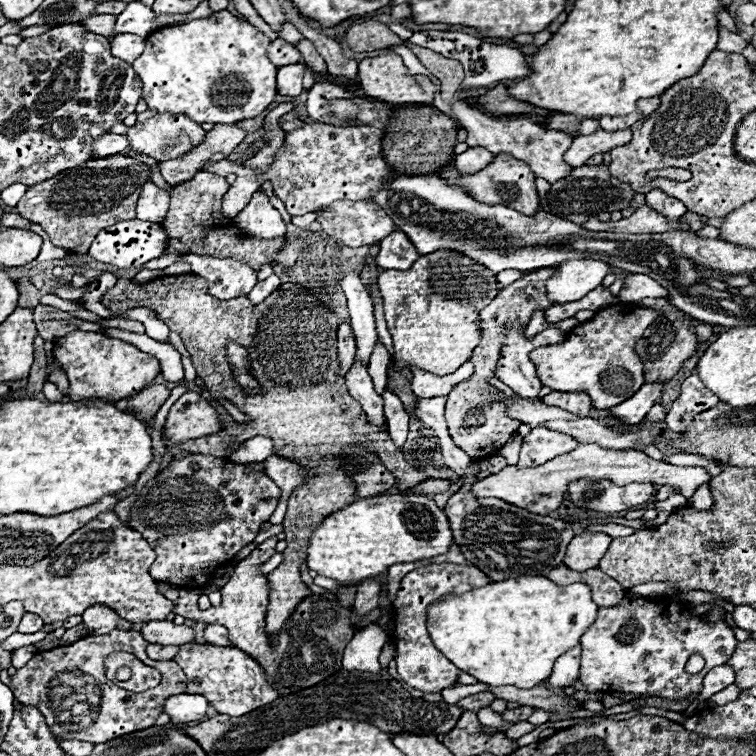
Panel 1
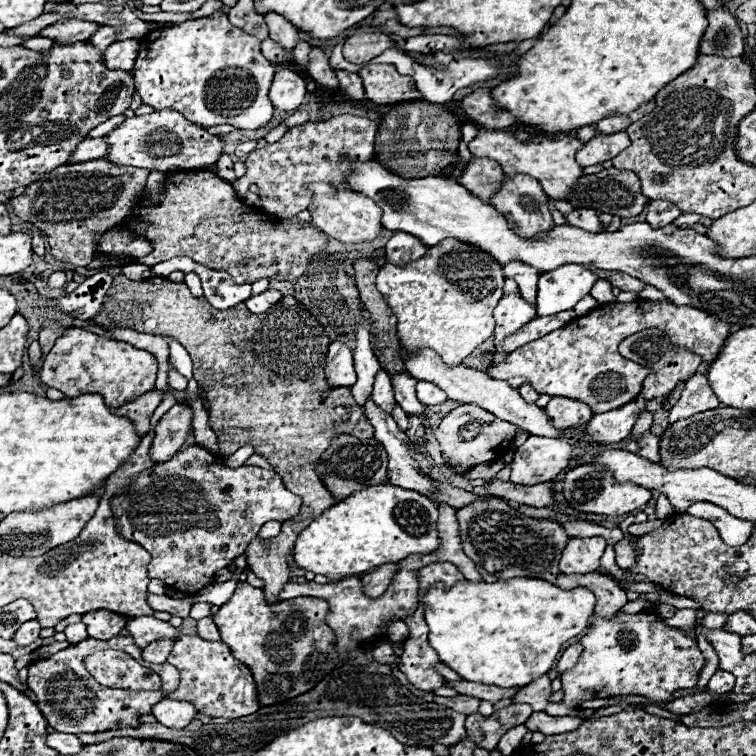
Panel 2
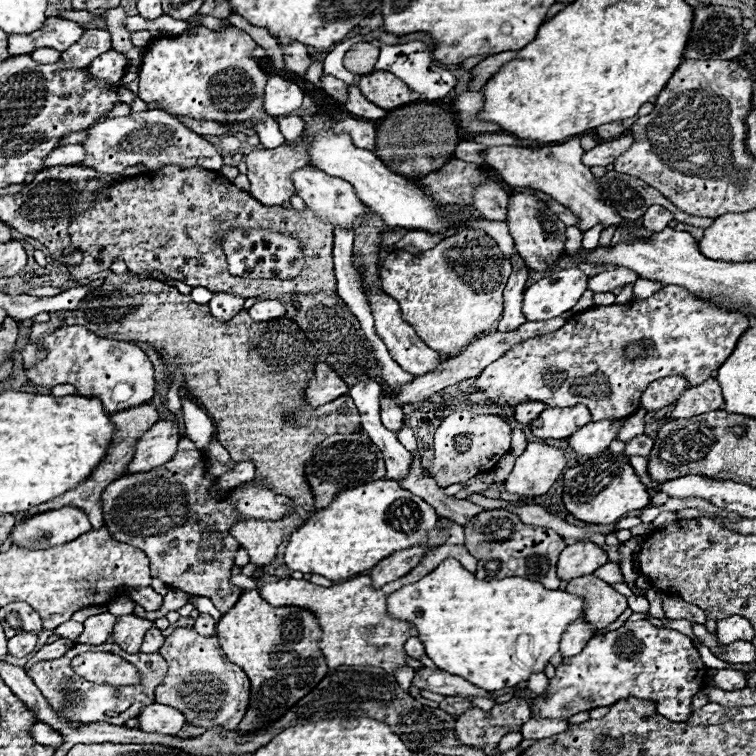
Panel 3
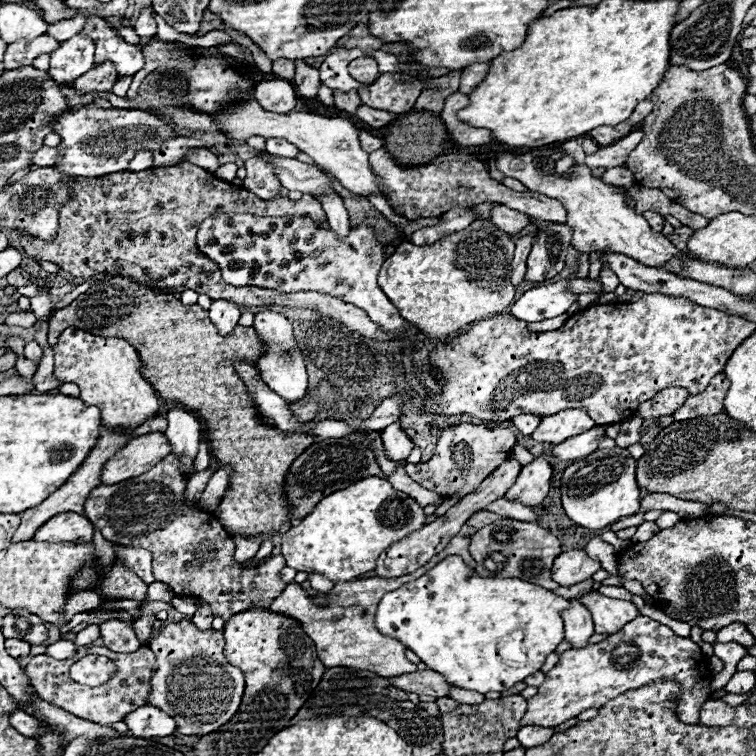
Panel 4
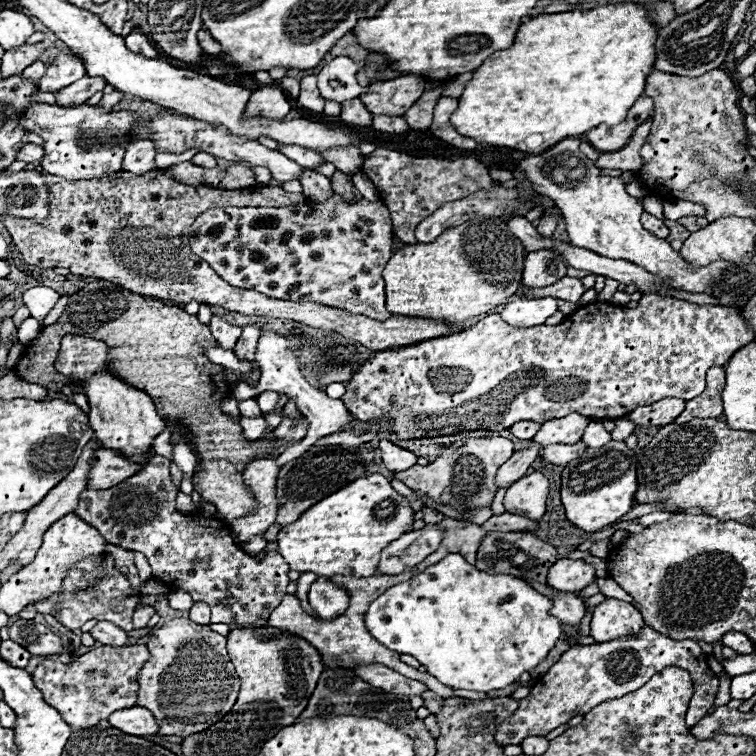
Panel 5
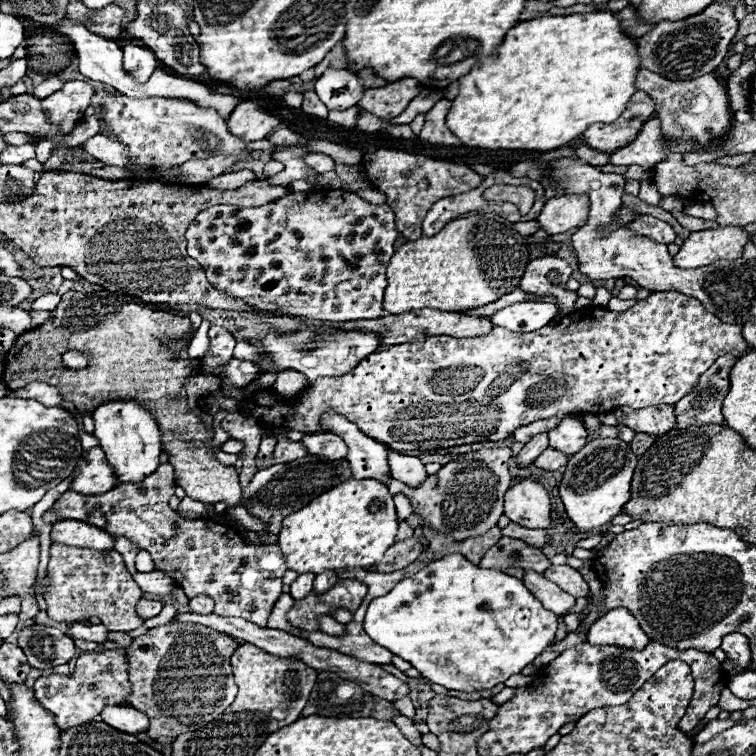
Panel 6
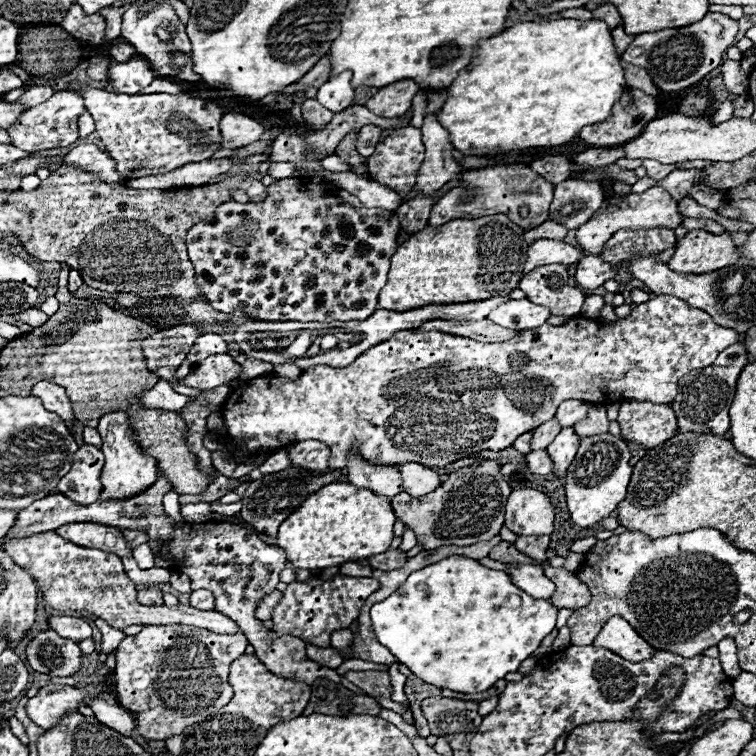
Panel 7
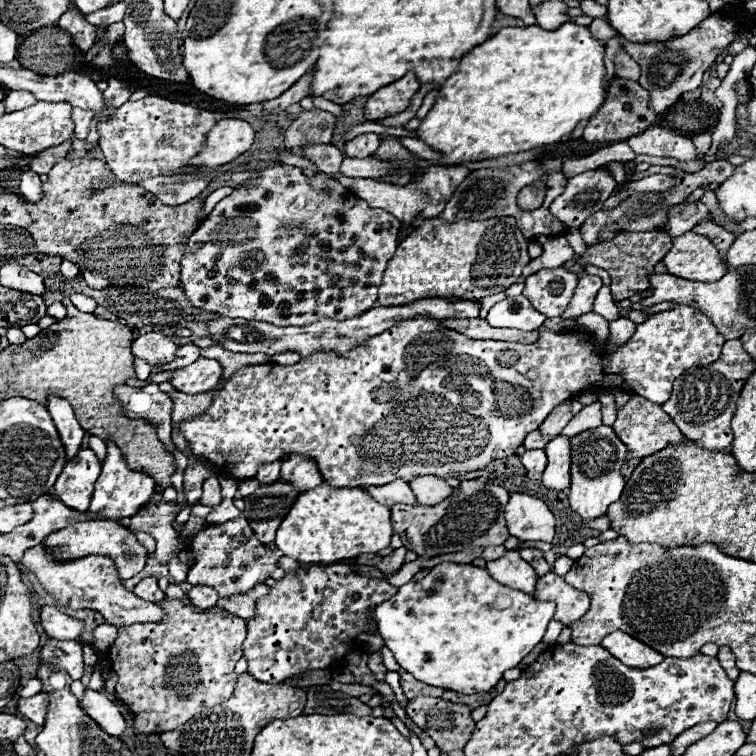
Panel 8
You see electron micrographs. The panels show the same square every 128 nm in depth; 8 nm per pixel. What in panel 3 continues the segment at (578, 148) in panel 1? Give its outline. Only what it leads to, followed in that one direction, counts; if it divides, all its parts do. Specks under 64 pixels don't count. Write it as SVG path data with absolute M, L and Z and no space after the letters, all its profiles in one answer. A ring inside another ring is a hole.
M628 134L628 136L620 136L618 140L602 142L602 144L598 144L596 148L588 150L588 152L582 156L582 162L584 162L586 166L608 166L608 164L612 164L622 152L626 152L632 142L634 142L634 138L632 138L630 134Z

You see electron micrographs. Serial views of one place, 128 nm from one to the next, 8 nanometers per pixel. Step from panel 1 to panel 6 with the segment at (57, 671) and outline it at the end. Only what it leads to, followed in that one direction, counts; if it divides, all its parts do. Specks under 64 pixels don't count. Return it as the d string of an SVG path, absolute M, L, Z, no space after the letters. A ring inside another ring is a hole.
M108 650L100 654L88 652L76 660L76 672L72 676L40 676L34 684L34 694L38 704L54 716L56 726L60 730L68 730L94 720L104 706L126 704L126 698L130 696L130 682L126 674L126 656L122 650Z

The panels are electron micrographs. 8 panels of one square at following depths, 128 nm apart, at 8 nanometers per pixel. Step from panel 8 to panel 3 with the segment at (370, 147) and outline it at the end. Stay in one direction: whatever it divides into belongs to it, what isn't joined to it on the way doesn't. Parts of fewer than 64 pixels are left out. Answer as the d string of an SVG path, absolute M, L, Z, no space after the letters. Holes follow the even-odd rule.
M322 76L322 86L324 86L326 94L330 94L334 100L346 104L346 100L348 100L348 86L342 80L338 80L334 76Z

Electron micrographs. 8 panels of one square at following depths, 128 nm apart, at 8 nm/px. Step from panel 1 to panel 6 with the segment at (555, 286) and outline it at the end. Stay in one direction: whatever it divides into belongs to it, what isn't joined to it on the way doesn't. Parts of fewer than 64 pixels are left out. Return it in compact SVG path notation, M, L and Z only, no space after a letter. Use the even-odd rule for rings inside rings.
M516 302L492 314L490 320L494 326L502 326L514 332L534 332L544 328L556 314L558 308L548 302Z

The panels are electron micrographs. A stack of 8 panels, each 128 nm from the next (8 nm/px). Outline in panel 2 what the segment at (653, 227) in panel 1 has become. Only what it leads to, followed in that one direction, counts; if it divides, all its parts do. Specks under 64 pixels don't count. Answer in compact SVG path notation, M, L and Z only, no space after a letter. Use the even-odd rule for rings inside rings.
M572 210L570 214L566 214L566 220L570 226L582 228L586 232L604 232L606 230L600 226L598 214L594 210Z

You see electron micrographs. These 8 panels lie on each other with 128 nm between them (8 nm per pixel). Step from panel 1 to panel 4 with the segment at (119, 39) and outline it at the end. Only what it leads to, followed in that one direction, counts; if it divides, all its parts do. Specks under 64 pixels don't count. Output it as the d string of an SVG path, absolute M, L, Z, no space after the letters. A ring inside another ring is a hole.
M104 62L100 66L94 66L86 76L80 76L70 84L78 94L92 94L92 92L108 92L116 84L118 76L110 62Z

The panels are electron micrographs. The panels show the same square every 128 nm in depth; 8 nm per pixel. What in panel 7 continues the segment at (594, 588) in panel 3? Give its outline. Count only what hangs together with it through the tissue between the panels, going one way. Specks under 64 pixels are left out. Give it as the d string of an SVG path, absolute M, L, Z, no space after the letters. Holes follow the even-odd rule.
M614 616L604 624L604 628L596 636L594 644L604 646L610 652L614 652L630 662L650 660L650 656L654 656L654 648L650 644L646 644L646 640L642 640L634 632L634 628L620 616Z

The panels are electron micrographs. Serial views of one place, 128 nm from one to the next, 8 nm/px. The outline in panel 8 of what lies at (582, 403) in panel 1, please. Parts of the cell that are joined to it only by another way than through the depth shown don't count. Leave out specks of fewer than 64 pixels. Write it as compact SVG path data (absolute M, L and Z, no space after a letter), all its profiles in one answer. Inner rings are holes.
M556 436L548 446L548 466L542 474L542 484L550 490L566 490L570 486L570 440Z

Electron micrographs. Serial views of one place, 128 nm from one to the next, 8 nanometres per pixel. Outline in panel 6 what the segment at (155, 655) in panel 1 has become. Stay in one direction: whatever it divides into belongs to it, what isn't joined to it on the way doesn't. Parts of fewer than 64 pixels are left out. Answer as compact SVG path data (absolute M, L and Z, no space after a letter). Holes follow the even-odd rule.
M142 598L142 600L136 604L136 612L138 612L142 618L154 618L154 616L158 616L160 610L162 610L162 602L160 602L160 600Z

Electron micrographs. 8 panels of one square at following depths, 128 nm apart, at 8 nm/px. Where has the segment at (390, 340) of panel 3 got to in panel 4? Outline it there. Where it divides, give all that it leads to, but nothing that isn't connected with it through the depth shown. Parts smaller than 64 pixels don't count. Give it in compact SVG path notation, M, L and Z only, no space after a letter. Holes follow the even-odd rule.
M226 214L226 216L210 216L202 220L196 244L202 254L206 254L210 260L214 260L220 266L222 278L228 284L234 286L246 286L254 284L258 288L274 288L278 292L322 292L330 294L334 298L340 298L342 302L350 302L356 308L362 308L368 312L370 320L380 324L384 330L400 330L408 326L408 322L398 314L398 310L392 306L392 302L386 298L386 294L380 290L376 278L380 272L384 256L384 242L376 240L374 228L360 224L356 228L350 228L350 234L346 238L338 238L328 224L320 226L316 220L310 220L310 216L248 216L248 214Z

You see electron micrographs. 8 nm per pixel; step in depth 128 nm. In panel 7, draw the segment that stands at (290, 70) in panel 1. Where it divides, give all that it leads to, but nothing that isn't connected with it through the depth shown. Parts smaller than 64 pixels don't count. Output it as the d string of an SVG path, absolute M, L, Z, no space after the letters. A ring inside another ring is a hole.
M230 112L230 114L224 114L222 120L220 120L220 144L222 148L242 148L242 146L248 146L256 140L260 140L264 128L244 116L244 114L236 114L236 112Z

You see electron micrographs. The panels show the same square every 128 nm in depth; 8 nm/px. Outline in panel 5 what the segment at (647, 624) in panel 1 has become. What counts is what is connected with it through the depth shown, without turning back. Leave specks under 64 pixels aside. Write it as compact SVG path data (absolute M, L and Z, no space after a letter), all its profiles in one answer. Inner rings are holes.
M644 626L642 632L634 638L620 638L610 640L602 644L590 644L590 646L572 646L568 648L560 660L532 686L530 694L520 700L518 710L510 720L502 722L496 732L498 744L504 746L520 746L528 736L546 736L560 724L566 724L570 718L578 714L590 712L600 702L614 700L618 696L626 696L626 692L634 692L640 688L650 676L660 672L666 666L680 666L690 672L694 682L694 696L690 700L690 708L686 714L686 726L698 724L708 710L714 704L714 698L718 694L718 678L708 668L708 658L694 640L682 640L674 642L652 628ZM526 708L526 710L520 710Z

